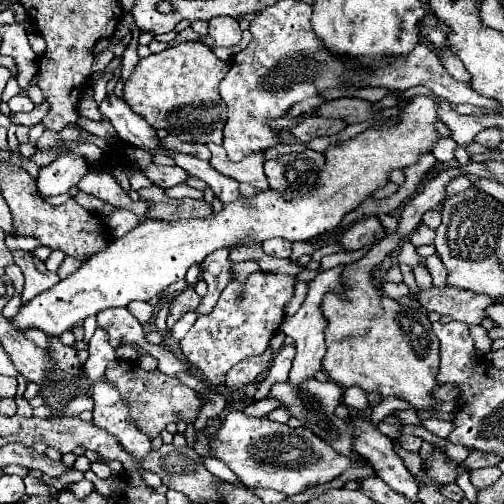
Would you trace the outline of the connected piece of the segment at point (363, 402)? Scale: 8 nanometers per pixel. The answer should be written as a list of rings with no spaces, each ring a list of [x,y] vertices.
[[[361,388],[343,390],[343,404],[347,408],[353,408],[353,410],[365,410],[371,406],[371,402],[367,400],[367,394]]]

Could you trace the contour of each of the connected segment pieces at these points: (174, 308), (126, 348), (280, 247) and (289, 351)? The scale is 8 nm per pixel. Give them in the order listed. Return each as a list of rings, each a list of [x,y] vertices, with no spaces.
[[[189,286],[185,292],[181,292],[173,302],[171,302],[171,314],[167,318],[167,330],[173,330],[173,324],[189,310],[195,310],[201,304],[201,296],[197,296],[197,292],[193,290],[193,286]]]
[[[131,344],[119,346],[119,348],[115,350],[115,354],[117,354],[119,360],[133,360],[133,362],[139,360],[139,350],[137,350],[135,346],[131,346]]]
[[[273,238],[263,242],[263,252],[269,256],[277,256],[277,258],[289,258],[291,254],[291,242],[283,240],[283,238]]]
[[[283,346],[283,348],[277,352],[277,356],[275,356],[275,360],[273,360],[267,376],[265,376],[265,380],[259,384],[259,388],[257,388],[257,392],[255,392],[255,398],[257,398],[257,400],[267,398],[269,388],[271,388],[275,382],[285,382],[285,380],[287,380],[289,370],[291,370],[293,356],[295,356],[295,346]]]

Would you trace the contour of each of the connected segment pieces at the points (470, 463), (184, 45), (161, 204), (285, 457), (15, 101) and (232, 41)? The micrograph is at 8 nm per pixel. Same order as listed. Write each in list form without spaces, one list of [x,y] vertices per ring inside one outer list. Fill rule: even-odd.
[[[471,452],[463,466],[471,472],[471,470],[477,470],[477,468],[485,468],[485,466],[497,466],[503,458],[497,458],[497,454],[485,454],[485,452]]]
[[[181,42],[139,60],[131,78],[125,82],[123,100],[133,112],[147,118],[151,126],[163,128],[179,140],[221,144],[227,104],[219,96],[219,82],[225,78],[227,70],[229,62],[219,60],[209,46],[201,42]]]
[[[145,188],[139,190],[139,196],[149,202],[147,216],[163,222],[179,222],[187,218],[209,218],[211,216],[211,204],[203,200],[191,200],[191,198],[181,198],[173,200],[163,194],[163,188]]]
[[[229,412],[217,432],[217,438],[211,440],[211,448],[215,452],[215,458],[223,460],[239,478],[239,482],[247,488],[271,488],[277,492],[283,492],[287,496],[299,494],[309,486],[317,486],[323,482],[333,480],[335,476],[343,474],[351,464],[351,458],[339,456],[329,444],[325,444],[321,438],[317,438],[311,430],[305,428],[289,428],[287,424],[271,422],[265,416],[263,418],[249,418],[243,412]]]
[[[13,96],[9,100],[9,108],[11,108],[11,112],[31,112],[35,106],[27,96]]]
[[[215,16],[209,20],[209,36],[217,46],[235,46],[241,40],[241,28],[235,18]]]

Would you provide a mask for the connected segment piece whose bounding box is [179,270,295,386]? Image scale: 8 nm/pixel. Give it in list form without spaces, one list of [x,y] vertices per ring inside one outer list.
[[[253,272],[245,282],[231,280],[227,288],[221,292],[217,306],[213,312],[199,316],[185,338],[179,342],[181,352],[187,362],[201,370],[199,374],[211,386],[219,386],[225,382],[225,374],[243,358],[261,354],[273,336],[273,332],[283,322],[283,308],[293,296],[295,280],[287,274],[271,274],[271,272]]]

